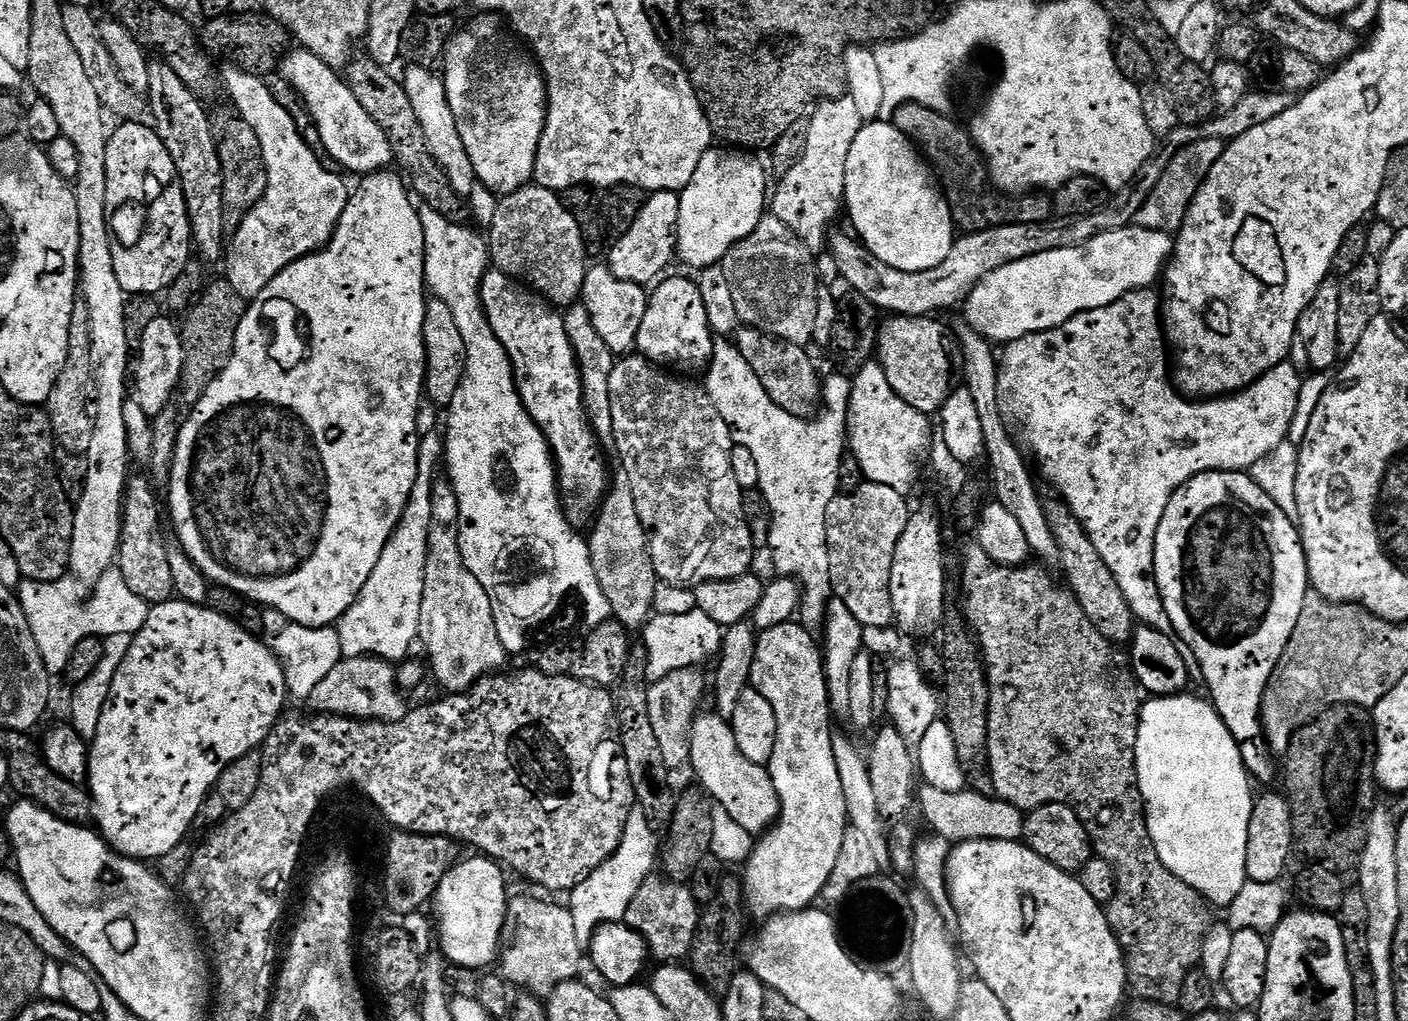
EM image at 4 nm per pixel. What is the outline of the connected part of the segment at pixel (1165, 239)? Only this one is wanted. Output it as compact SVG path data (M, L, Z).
M1129 226L1100 233L1084 244L1019 258L1018 261L1012 261L986 274L971 287L963 301L963 319L989 342L1007 346L1023 336L1045 332L1051 328L1061 328L1070 318L1083 312L1110 306L1115 300L1121 300L1127 292L1134 292L1138 288L1152 288L1155 280L1157 283L1161 279L1173 251L1174 240L1169 233L1158 229Z

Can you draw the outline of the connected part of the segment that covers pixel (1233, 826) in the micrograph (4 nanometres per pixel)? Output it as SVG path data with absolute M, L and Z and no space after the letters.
M1188 695L1157 696L1143 701L1136 739L1136 781L1144 800L1148 833L1162 866L1182 878L1209 905L1229 906L1250 880L1246 854L1254 803L1253 781L1244 766L1240 744L1225 726L1219 711L1207 699Z

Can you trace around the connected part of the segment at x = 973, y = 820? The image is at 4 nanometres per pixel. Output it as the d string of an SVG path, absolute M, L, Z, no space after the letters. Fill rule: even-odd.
M924 786L918 792L918 810L920 806L925 822L932 827L929 829L949 842L961 840L1019 841L1024 834L1025 813L1015 808L1013 804L1006 803L1005 800L988 796L983 796L980 792L970 792L970 790L951 793Z

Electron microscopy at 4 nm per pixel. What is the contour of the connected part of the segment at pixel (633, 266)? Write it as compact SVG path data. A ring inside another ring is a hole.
M653 192L645 199L638 218L629 228L623 229L620 241L612 248L606 260L607 267L618 278L632 281L635 284L651 285L657 278L665 275L664 267L671 262L672 256L677 255L676 250L676 227L678 226L678 214L680 213L680 192Z

